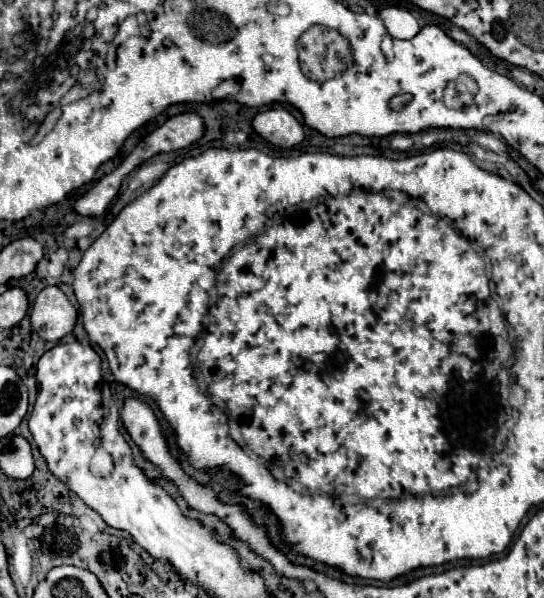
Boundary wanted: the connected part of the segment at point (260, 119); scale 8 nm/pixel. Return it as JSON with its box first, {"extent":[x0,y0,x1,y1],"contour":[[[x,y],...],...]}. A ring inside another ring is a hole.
{"extent":[252,108,304,148],"contour":[[[274,108],[256,114],[252,126],[262,138],[266,138],[278,148],[292,148],[304,140],[304,130],[300,122],[284,108]]]}

